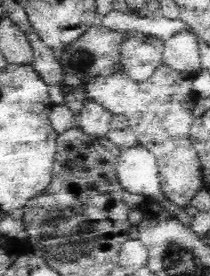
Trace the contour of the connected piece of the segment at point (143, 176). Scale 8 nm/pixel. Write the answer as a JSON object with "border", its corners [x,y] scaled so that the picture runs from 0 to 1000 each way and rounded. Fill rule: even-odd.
{"border":[[[652,518],[571,540],[557,638],[590,688],[767,725],[786,754],[843,761],[757,674],[748,569],[710,536]]]}

